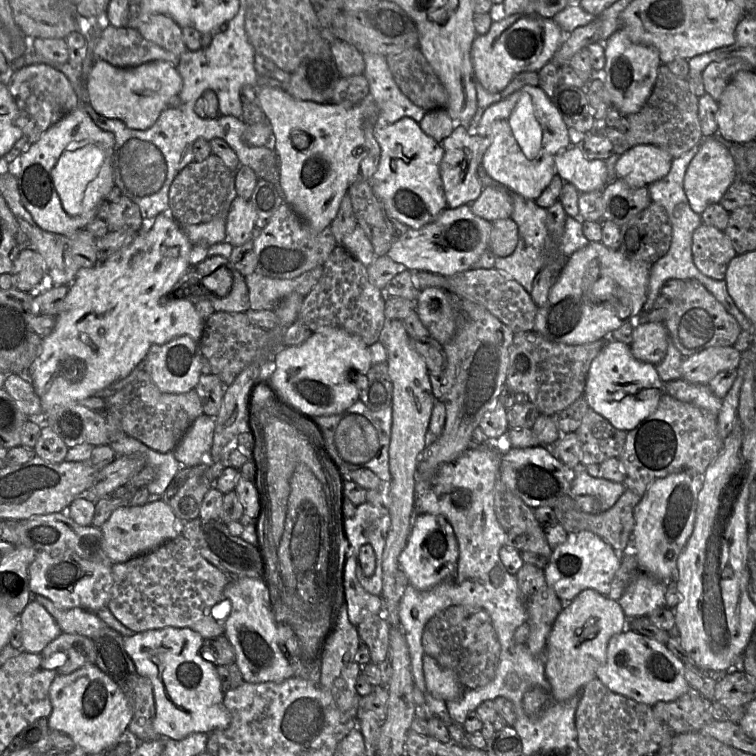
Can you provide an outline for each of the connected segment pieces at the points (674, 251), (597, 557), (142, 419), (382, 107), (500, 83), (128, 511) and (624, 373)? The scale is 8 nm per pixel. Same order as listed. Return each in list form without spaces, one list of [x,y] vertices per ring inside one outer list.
[[[718,131],[711,136],[703,136],[701,141],[696,144],[690,151],[674,158],[669,173],[660,180],[657,180],[648,185],[648,190],[652,202],[662,206],[667,213],[672,226],[672,241],[667,254],[658,260],[650,268],[649,283],[647,288],[646,301],[642,307],[641,315],[649,312],[660,295],[662,286],[670,279],[681,280],[697,280],[724,306],[728,313],[730,313],[738,322],[742,330],[749,332],[753,337],[755,336],[755,328],[753,324],[745,317],[745,315],[738,309],[734,300],[730,296],[725,280],[712,279],[699,271],[693,261],[692,255],[692,236],[694,231],[703,223],[700,214],[695,213],[690,207],[688,198],[684,191],[684,177],[686,170],[698,152],[701,144],[708,138],[714,138],[724,144],[728,149],[731,148],[733,142],[724,138]]]
[[[580,531],[569,533],[566,542],[553,549],[544,573],[558,598],[563,604],[567,604],[586,589],[594,589],[608,596],[611,583],[620,565],[620,555],[609,543],[591,531]]]
[[[144,369],[130,383],[106,398],[105,402],[127,436],[160,453],[173,451],[195,419],[203,414],[195,389],[181,394],[161,392]]]
[[[364,53],[365,71],[370,97],[380,112],[380,123],[394,123],[409,117],[419,123],[426,112],[413,104],[400,90],[387,64],[386,56]]]
[[[514,14],[493,21],[487,34],[477,35],[471,48],[476,80],[490,93],[504,90],[512,79],[526,71],[539,72],[555,54],[565,39],[565,33],[553,19],[538,15]]]
[[[162,499],[141,506],[119,507],[113,511],[101,527],[103,548],[111,563],[123,563],[139,555],[148,553],[183,530],[183,521],[176,517],[173,510]]]
[[[609,340],[591,363],[584,397],[591,409],[606,418],[615,428],[628,432],[655,412],[665,393],[664,385],[656,367],[637,360],[632,355],[630,345]]]

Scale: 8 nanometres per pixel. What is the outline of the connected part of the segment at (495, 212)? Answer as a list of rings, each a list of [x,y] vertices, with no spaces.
[[[496,186],[484,187],[480,196],[469,205],[474,214],[492,223],[499,219],[511,218],[514,208],[508,190]]]

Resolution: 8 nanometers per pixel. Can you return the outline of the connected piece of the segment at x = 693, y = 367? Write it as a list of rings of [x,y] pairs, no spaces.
[[[733,346],[711,347],[685,357],[680,379],[696,385],[707,385],[719,372],[737,369],[741,353]]]

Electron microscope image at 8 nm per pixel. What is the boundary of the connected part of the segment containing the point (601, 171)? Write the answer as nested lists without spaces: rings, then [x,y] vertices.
[[[572,143],[555,157],[555,166],[564,182],[573,184],[580,193],[603,190],[608,184],[605,161],[587,159]]]

